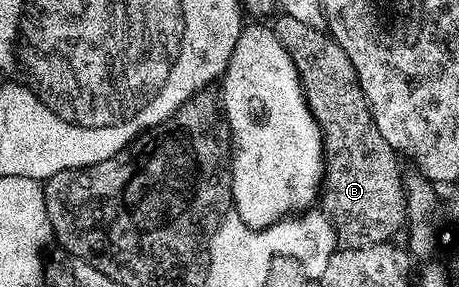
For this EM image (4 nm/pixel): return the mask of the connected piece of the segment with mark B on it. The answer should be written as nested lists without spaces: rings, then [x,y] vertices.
[[[290,16],[279,18],[278,39],[296,63],[306,102],[322,128],[326,171],[320,205],[334,226],[337,240],[347,249],[359,249],[397,238],[398,228],[407,224],[404,173],[398,170],[400,157],[376,131],[352,63],[329,32]]]

